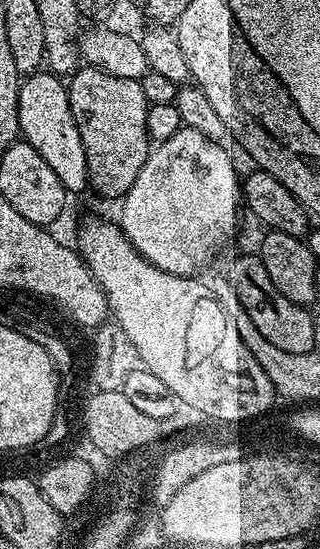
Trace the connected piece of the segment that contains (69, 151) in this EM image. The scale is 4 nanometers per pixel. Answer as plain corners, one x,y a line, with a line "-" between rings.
38,70
26,75
20,81
17,90
17,109
19,110
19,126
21,127
20,135
31,146
35,146
35,150
39,150
39,154
43,154
43,162
47,162
47,166
51,166
51,170
55,170
59,182
63,182
66,193
86,191
89,183
87,154
83,154
83,138
79,134
75,118
71,114
69,90
63,83
62,77
54,76
48,70

